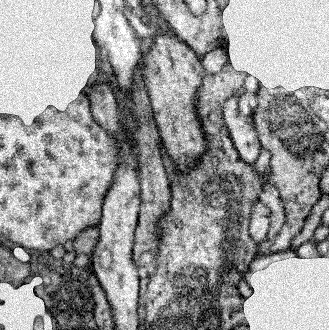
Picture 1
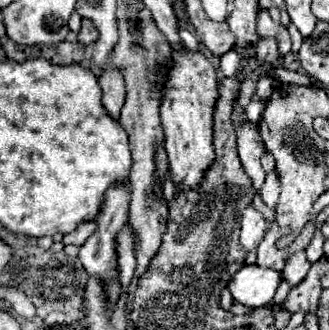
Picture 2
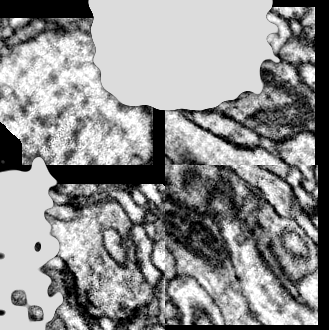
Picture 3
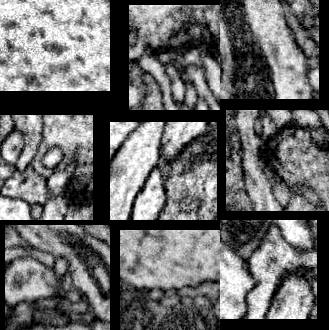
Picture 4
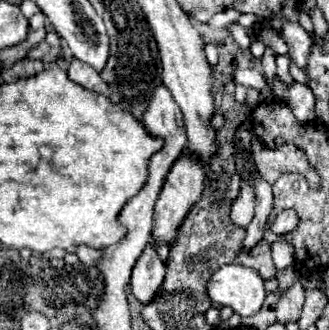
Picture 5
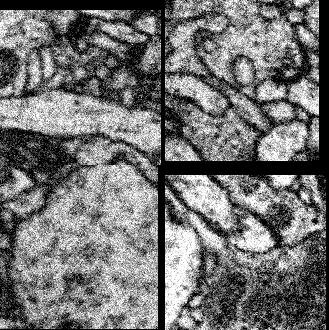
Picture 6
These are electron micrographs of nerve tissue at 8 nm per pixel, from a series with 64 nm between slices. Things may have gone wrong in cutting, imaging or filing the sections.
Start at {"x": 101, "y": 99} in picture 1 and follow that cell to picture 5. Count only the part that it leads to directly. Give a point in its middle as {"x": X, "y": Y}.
{"x": 82, "y": 73}

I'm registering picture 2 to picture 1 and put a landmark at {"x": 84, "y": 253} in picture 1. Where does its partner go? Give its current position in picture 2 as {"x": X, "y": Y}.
{"x": 75, "y": 242}

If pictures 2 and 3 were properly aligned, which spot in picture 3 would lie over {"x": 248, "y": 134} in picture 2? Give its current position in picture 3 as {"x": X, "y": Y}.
{"x": 72, "y": 314}

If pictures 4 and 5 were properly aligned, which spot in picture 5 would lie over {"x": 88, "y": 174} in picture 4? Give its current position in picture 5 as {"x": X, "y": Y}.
{"x": 319, "y": 237}

